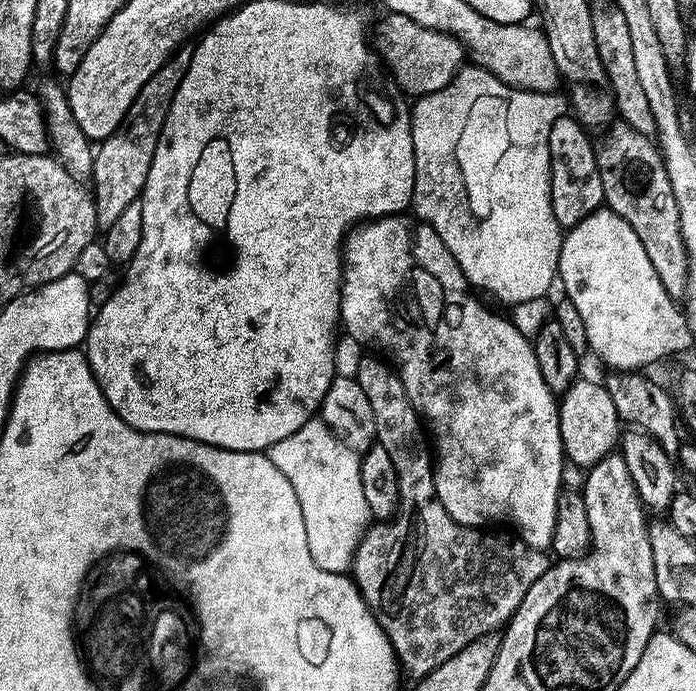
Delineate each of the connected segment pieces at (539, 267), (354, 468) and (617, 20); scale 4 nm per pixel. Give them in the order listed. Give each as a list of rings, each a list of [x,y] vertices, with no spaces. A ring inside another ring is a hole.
[[[475,66],[461,67],[453,80],[442,90],[432,92],[428,96],[419,97],[412,108],[410,115],[410,135],[414,146],[414,158],[416,159],[416,175],[411,177],[412,184],[412,208],[417,221],[429,224],[442,238],[446,250],[458,262],[464,277],[468,279],[473,289],[485,288],[496,300],[501,300],[506,306],[536,299],[539,296],[547,297],[550,290],[557,283],[559,270],[560,247],[563,246],[564,236],[559,222],[554,218],[552,199],[550,198],[550,182],[552,171],[550,170],[550,126],[554,126],[556,119],[566,112],[566,100],[559,91],[554,92],[523,92],[520,88],[511,88],[503,84],[494,74],[490,74],[484,68]]]
[[[313,418],[290,438],[282,438],[282,442],[267,449],[266,455],[290,478],[294,494],[298,494],[314,562],[327,572],[347,573],[353,567],[360,540],[374,520],[362,490],[361,453],[335,436],[323,419]]]
[[[614,2],[608,4],[592,4],[592,25],[594,26],[594,42],[598,46],[598,58],[602,58],[602,66],[606,70],[608,87],[616,103],[619,119],[629,124],[638,134],[656,136],[654,114],[646,99],[644,89],[638,79],[634,63],[634,49],[630,42],[630,30],[626,27],[626,18],[622,10]]]

